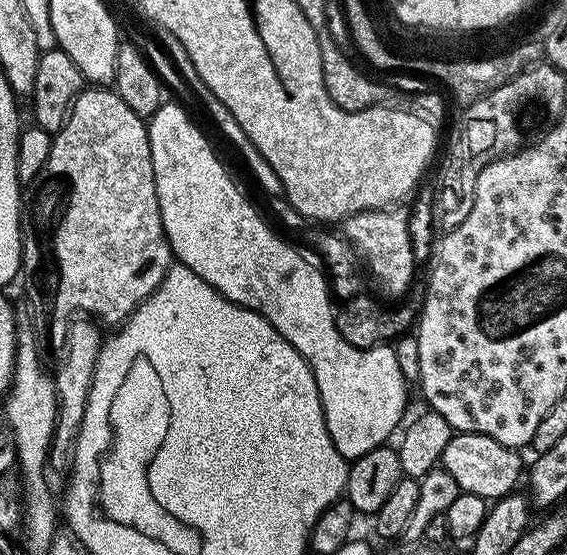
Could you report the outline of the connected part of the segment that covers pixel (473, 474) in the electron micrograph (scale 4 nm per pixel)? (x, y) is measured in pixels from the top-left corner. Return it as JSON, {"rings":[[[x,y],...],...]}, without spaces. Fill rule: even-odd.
{"rings":[[[456,432],[453,433],[450,444],[446,444],[446,452],[442,452],[440,466],[446,472],[450,472],[450,476],[454,476],[454,484],[458,484],[461,492],[495,500],[513,493],[519,487],[516,486],[519,482],[521,485],[526,462],[523,462],[520,456],[520,450],[498,444],[498,440],[490,436]]]}

